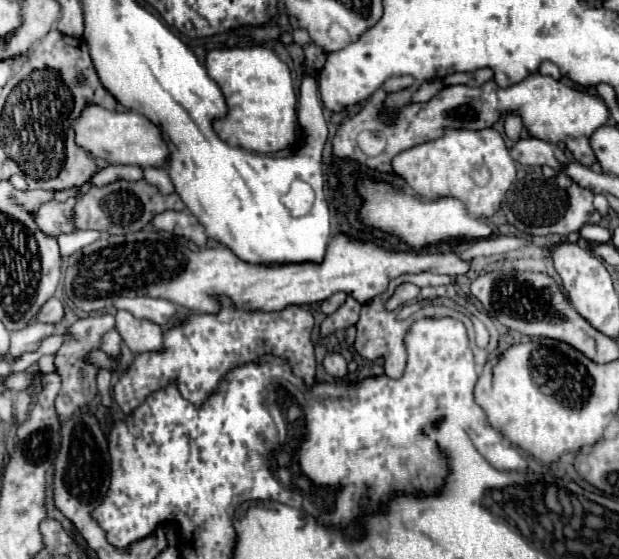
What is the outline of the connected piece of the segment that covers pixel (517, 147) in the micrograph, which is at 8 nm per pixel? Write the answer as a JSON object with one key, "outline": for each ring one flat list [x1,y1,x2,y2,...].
{"outline":[[519,138,513,142,509,148,509,154,515,162,525,164,525,166,543,166,549,164,551,168,557,170,557,160,553,156,553,146,545,140,539,138]]}

